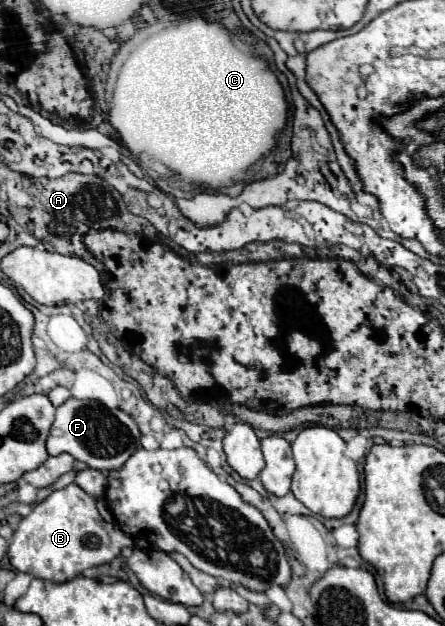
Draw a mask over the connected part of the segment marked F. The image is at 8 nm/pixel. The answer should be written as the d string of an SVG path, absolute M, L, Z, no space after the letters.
M70 397L56 409L56 419L52 423L50 435L46 439L46 449L50 455L70 453L76 461L86 463L92 469L112 471L120 469L126 459L140 445L140 429L136 421L122 409L106 409L98 401Z

